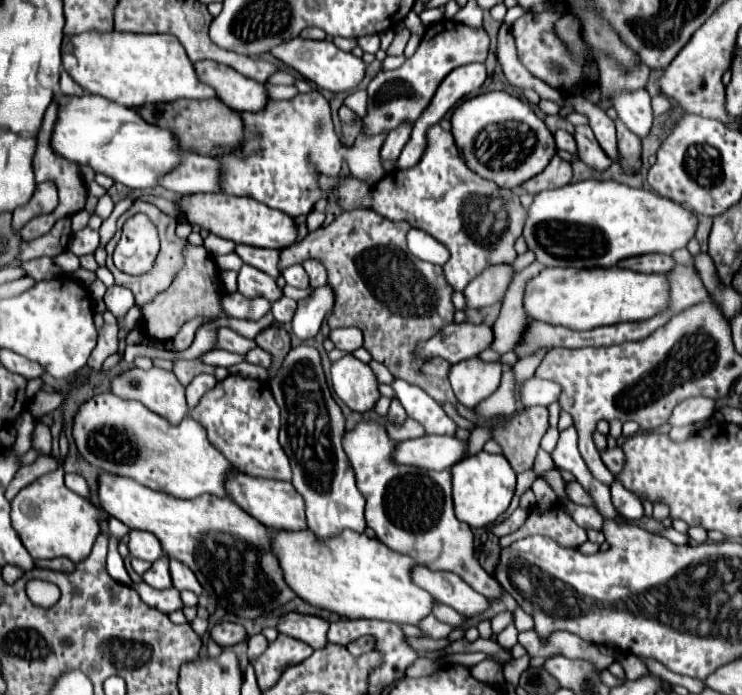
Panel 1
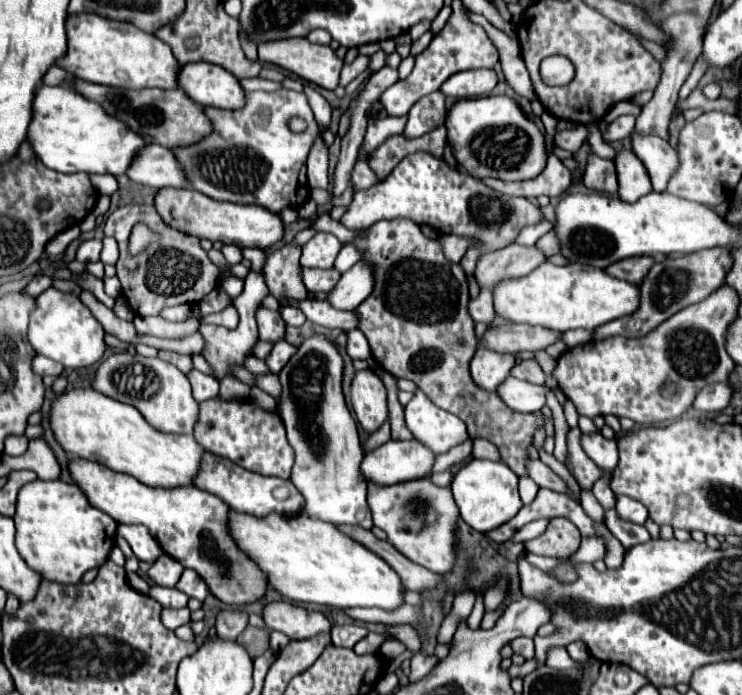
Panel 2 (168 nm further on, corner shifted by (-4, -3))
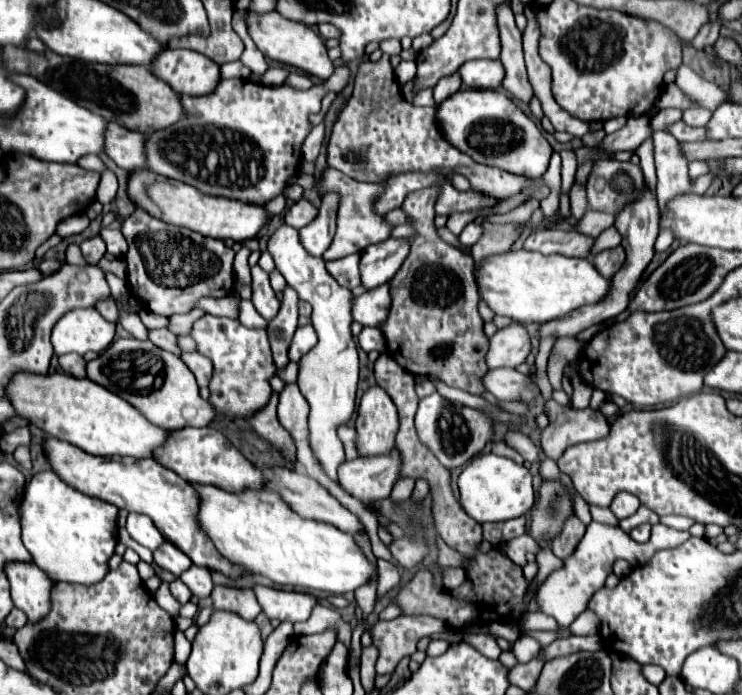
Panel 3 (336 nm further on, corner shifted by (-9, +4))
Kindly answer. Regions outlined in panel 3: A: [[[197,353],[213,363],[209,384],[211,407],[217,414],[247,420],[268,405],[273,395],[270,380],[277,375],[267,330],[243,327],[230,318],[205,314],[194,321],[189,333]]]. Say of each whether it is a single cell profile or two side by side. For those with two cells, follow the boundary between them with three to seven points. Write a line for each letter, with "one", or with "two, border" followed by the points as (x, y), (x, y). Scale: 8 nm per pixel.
A: one

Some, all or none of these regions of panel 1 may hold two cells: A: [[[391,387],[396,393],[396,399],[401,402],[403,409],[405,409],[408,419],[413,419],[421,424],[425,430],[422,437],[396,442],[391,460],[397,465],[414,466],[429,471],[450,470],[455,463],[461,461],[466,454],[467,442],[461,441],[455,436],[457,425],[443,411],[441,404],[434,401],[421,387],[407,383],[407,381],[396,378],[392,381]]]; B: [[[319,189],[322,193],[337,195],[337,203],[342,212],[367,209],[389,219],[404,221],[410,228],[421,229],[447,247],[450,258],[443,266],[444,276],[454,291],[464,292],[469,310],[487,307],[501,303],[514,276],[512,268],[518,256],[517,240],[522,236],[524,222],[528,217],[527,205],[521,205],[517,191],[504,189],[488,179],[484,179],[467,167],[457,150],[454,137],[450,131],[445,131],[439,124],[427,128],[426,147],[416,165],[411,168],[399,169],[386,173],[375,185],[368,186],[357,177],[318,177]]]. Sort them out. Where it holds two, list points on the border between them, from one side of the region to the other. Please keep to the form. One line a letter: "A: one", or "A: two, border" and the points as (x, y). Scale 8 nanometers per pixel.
A: two, border (425, 434), (440, 435), (454, 436)
B: two, border (511, 264), (500, 263), (486, 267), (464, 287), (464, 291)

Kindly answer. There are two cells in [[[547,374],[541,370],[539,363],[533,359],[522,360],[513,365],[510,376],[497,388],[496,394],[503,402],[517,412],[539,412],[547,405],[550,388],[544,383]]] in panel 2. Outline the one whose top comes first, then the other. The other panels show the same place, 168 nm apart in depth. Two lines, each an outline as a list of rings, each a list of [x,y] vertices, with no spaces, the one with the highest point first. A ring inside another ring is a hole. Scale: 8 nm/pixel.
[[[535,359],[522,360],[522,362],[513,365],[510,376],[538,385],[544,385],[547,380],[547,374],[541,370],[541,366]]]
[[[509,376],[497,388],[496,394],[503,402],[517,412],[539,412],[547,405],[547,396],[551,394],[547,385],[525,382]]]

